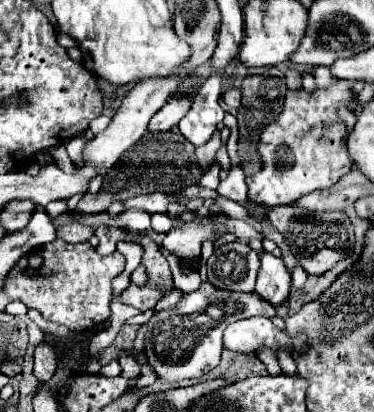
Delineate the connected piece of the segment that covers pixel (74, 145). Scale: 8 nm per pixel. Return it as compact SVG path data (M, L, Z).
M75 136L67 142L67 152L69 152L69 158L73 162L77 162L77 158L81 158L81 150L85 148L85 144L87 144L87 140L81 138L81 136Z

